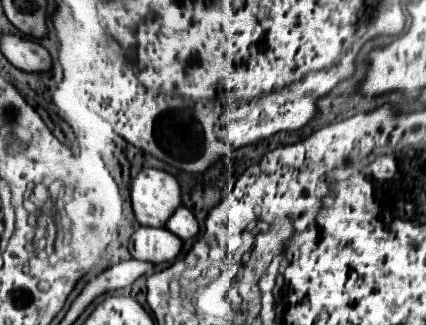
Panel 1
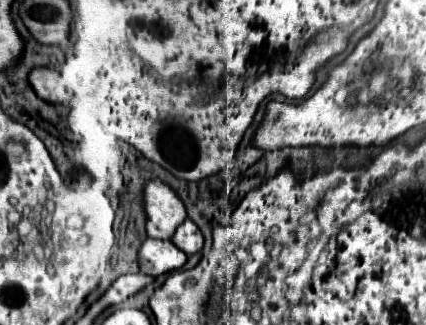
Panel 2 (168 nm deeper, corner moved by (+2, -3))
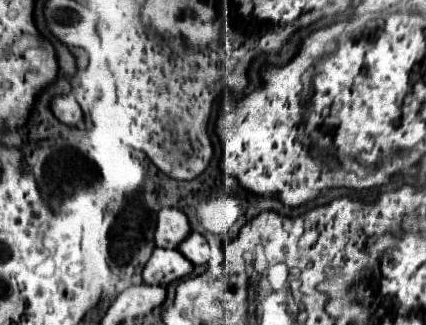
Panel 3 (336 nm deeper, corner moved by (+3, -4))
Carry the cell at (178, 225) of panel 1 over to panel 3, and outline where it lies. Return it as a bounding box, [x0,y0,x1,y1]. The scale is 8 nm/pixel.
[178,232,210,264]

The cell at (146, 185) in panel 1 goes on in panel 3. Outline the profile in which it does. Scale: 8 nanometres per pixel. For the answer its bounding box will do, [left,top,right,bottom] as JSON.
[154,208,190,248]

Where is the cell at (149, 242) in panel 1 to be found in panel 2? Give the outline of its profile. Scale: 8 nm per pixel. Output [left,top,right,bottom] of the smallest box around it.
[139,239,187,277]

